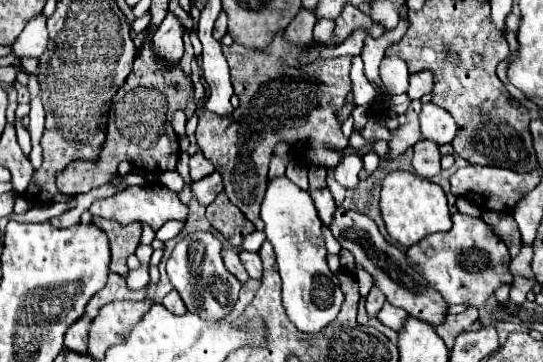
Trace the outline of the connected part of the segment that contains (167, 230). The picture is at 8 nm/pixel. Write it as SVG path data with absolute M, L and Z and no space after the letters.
M169 221L165 223L157 232L155 238L163 243L175 238L183 229L184 222Z

